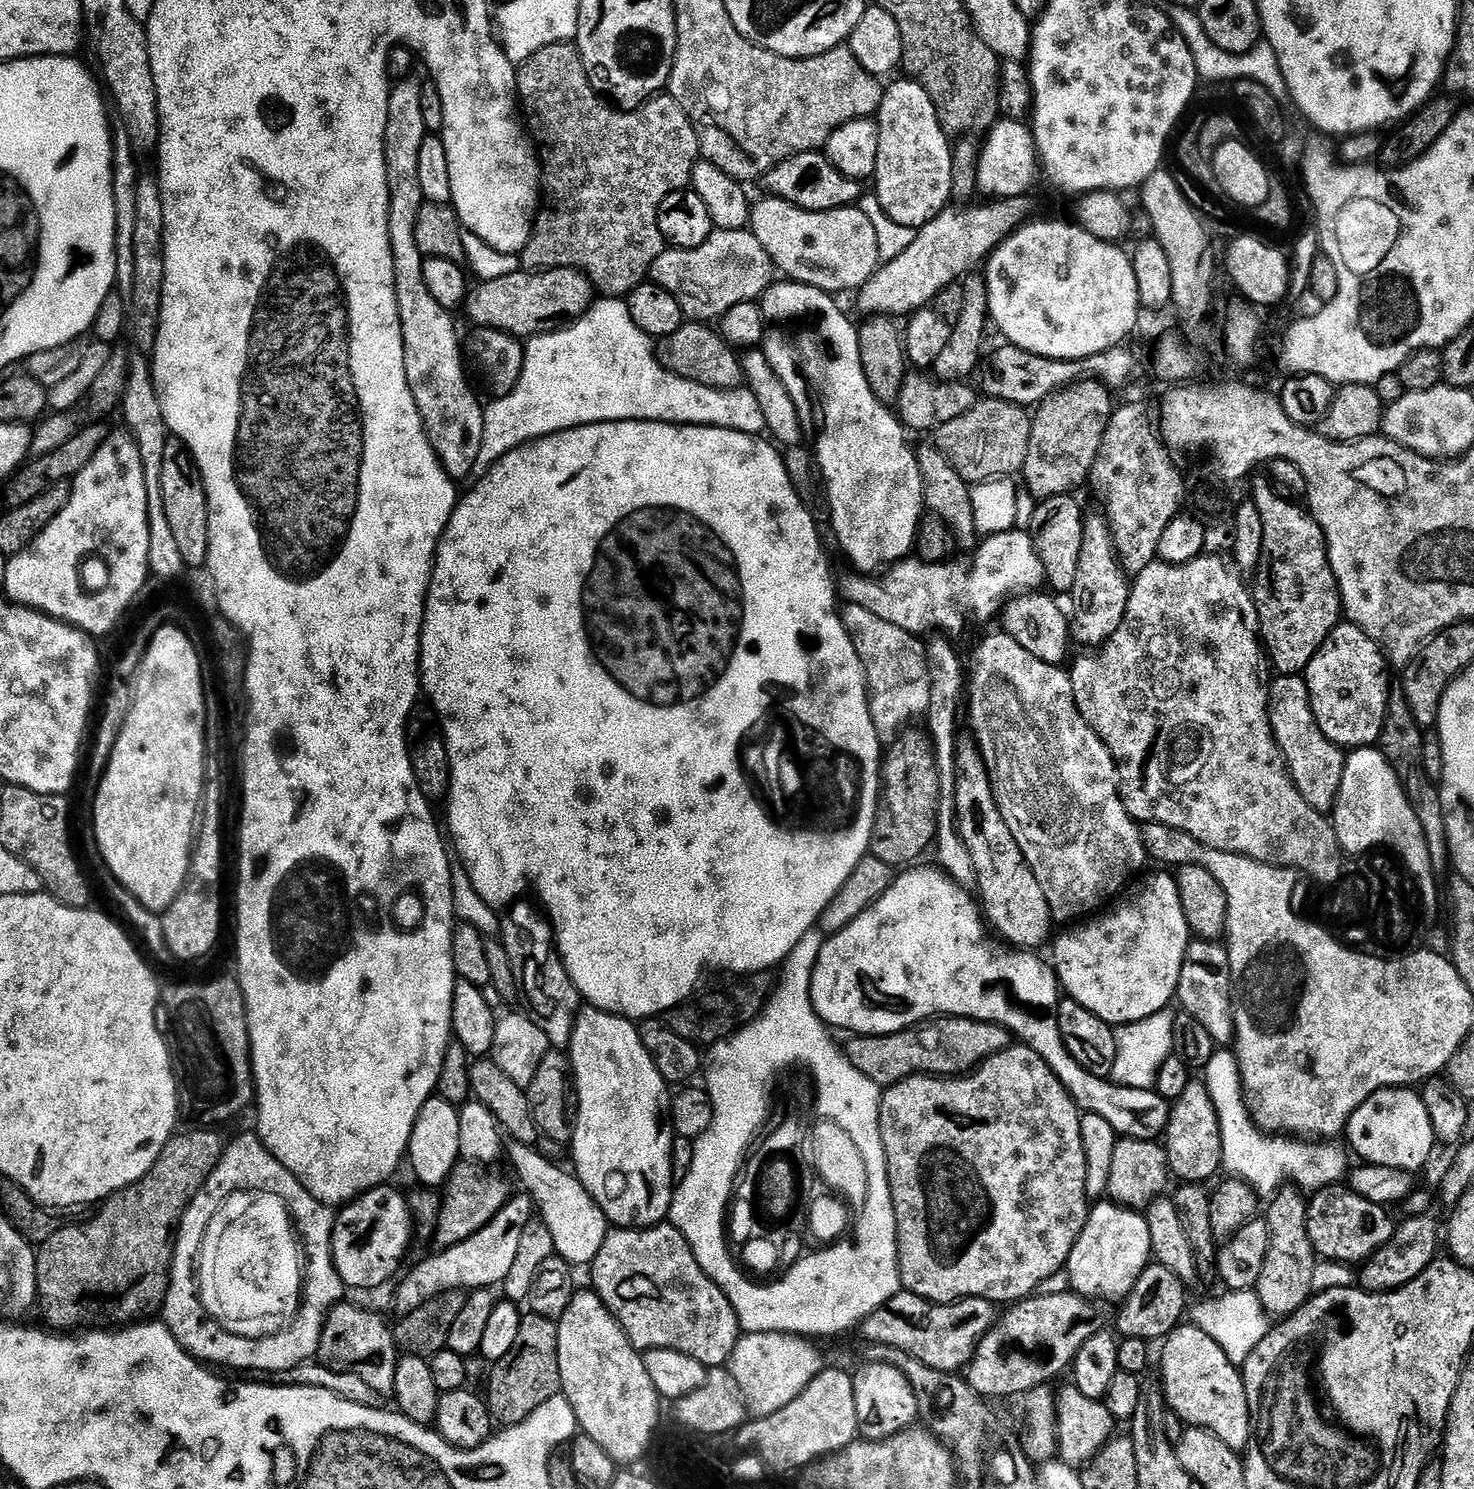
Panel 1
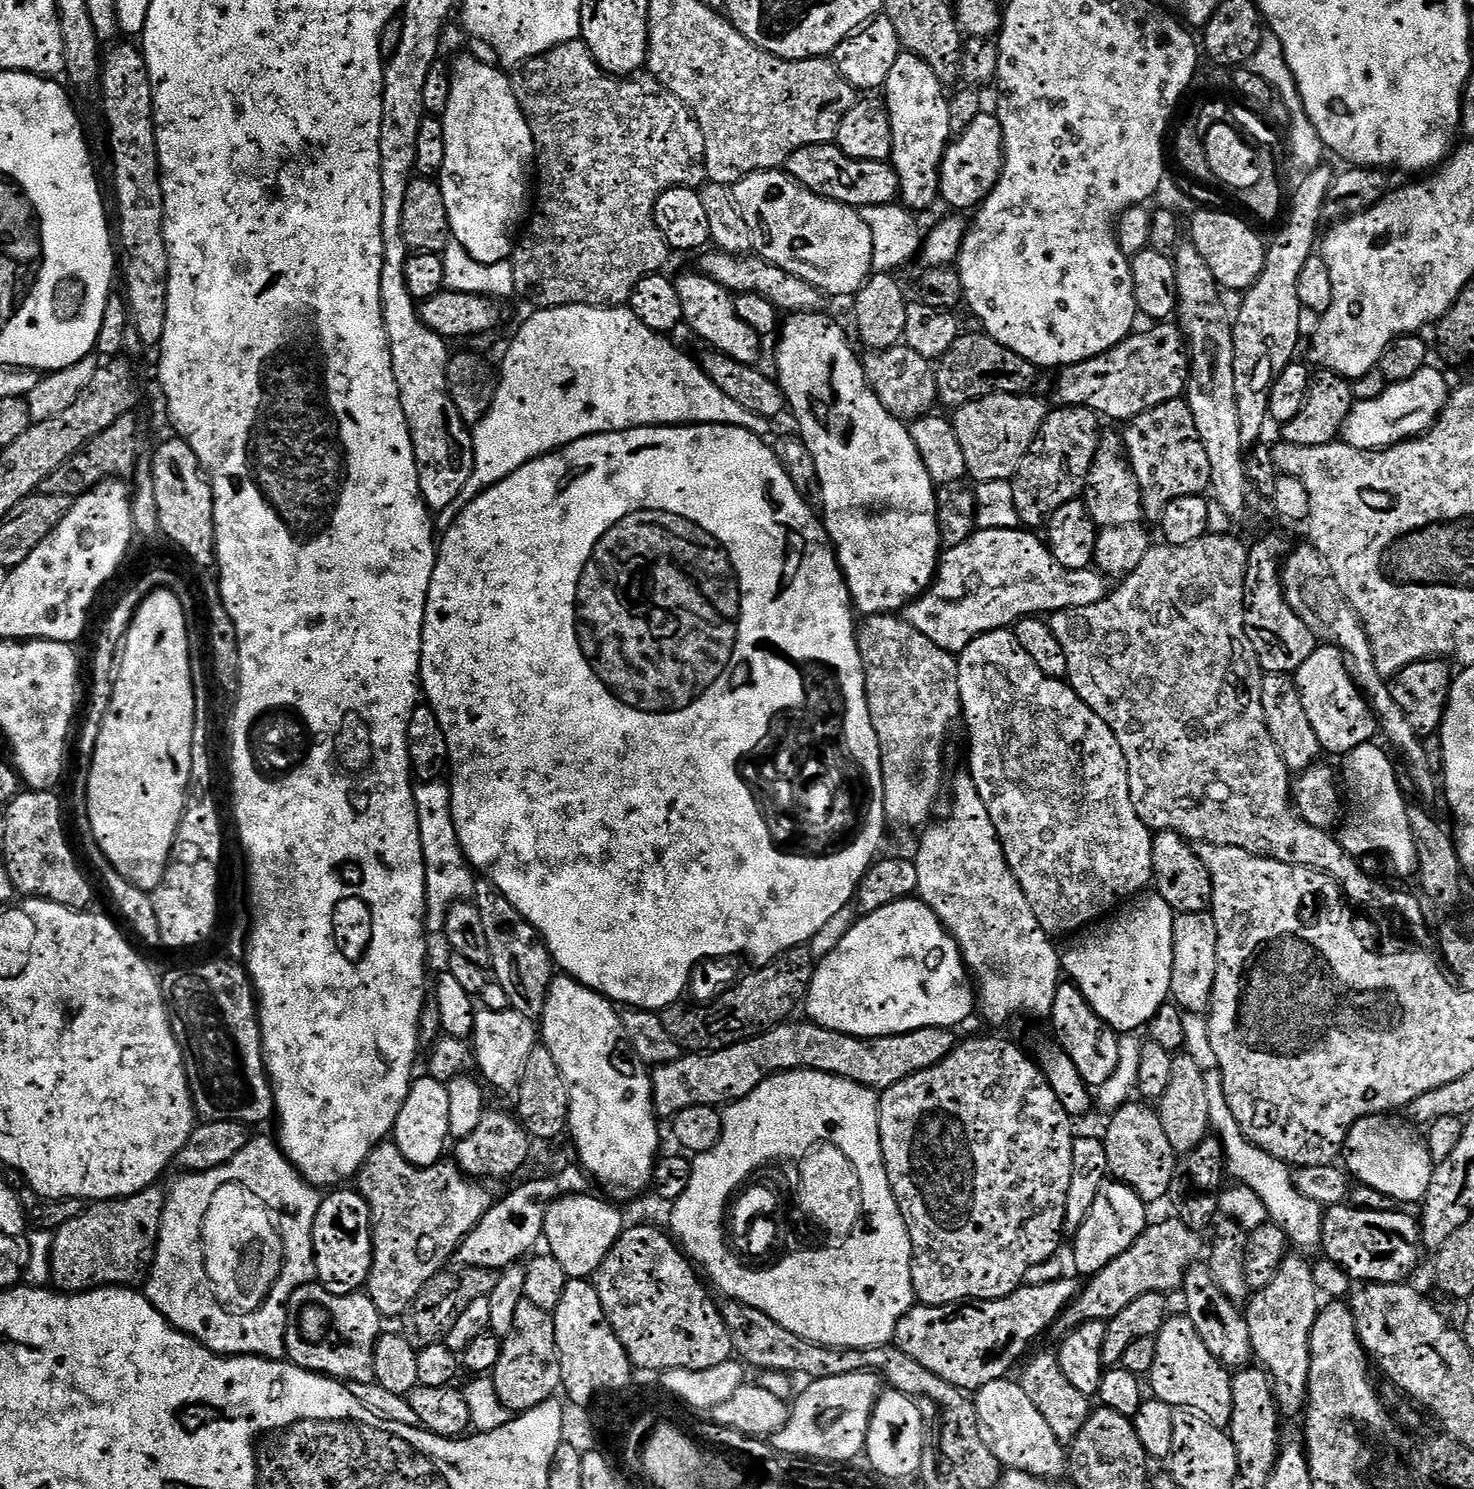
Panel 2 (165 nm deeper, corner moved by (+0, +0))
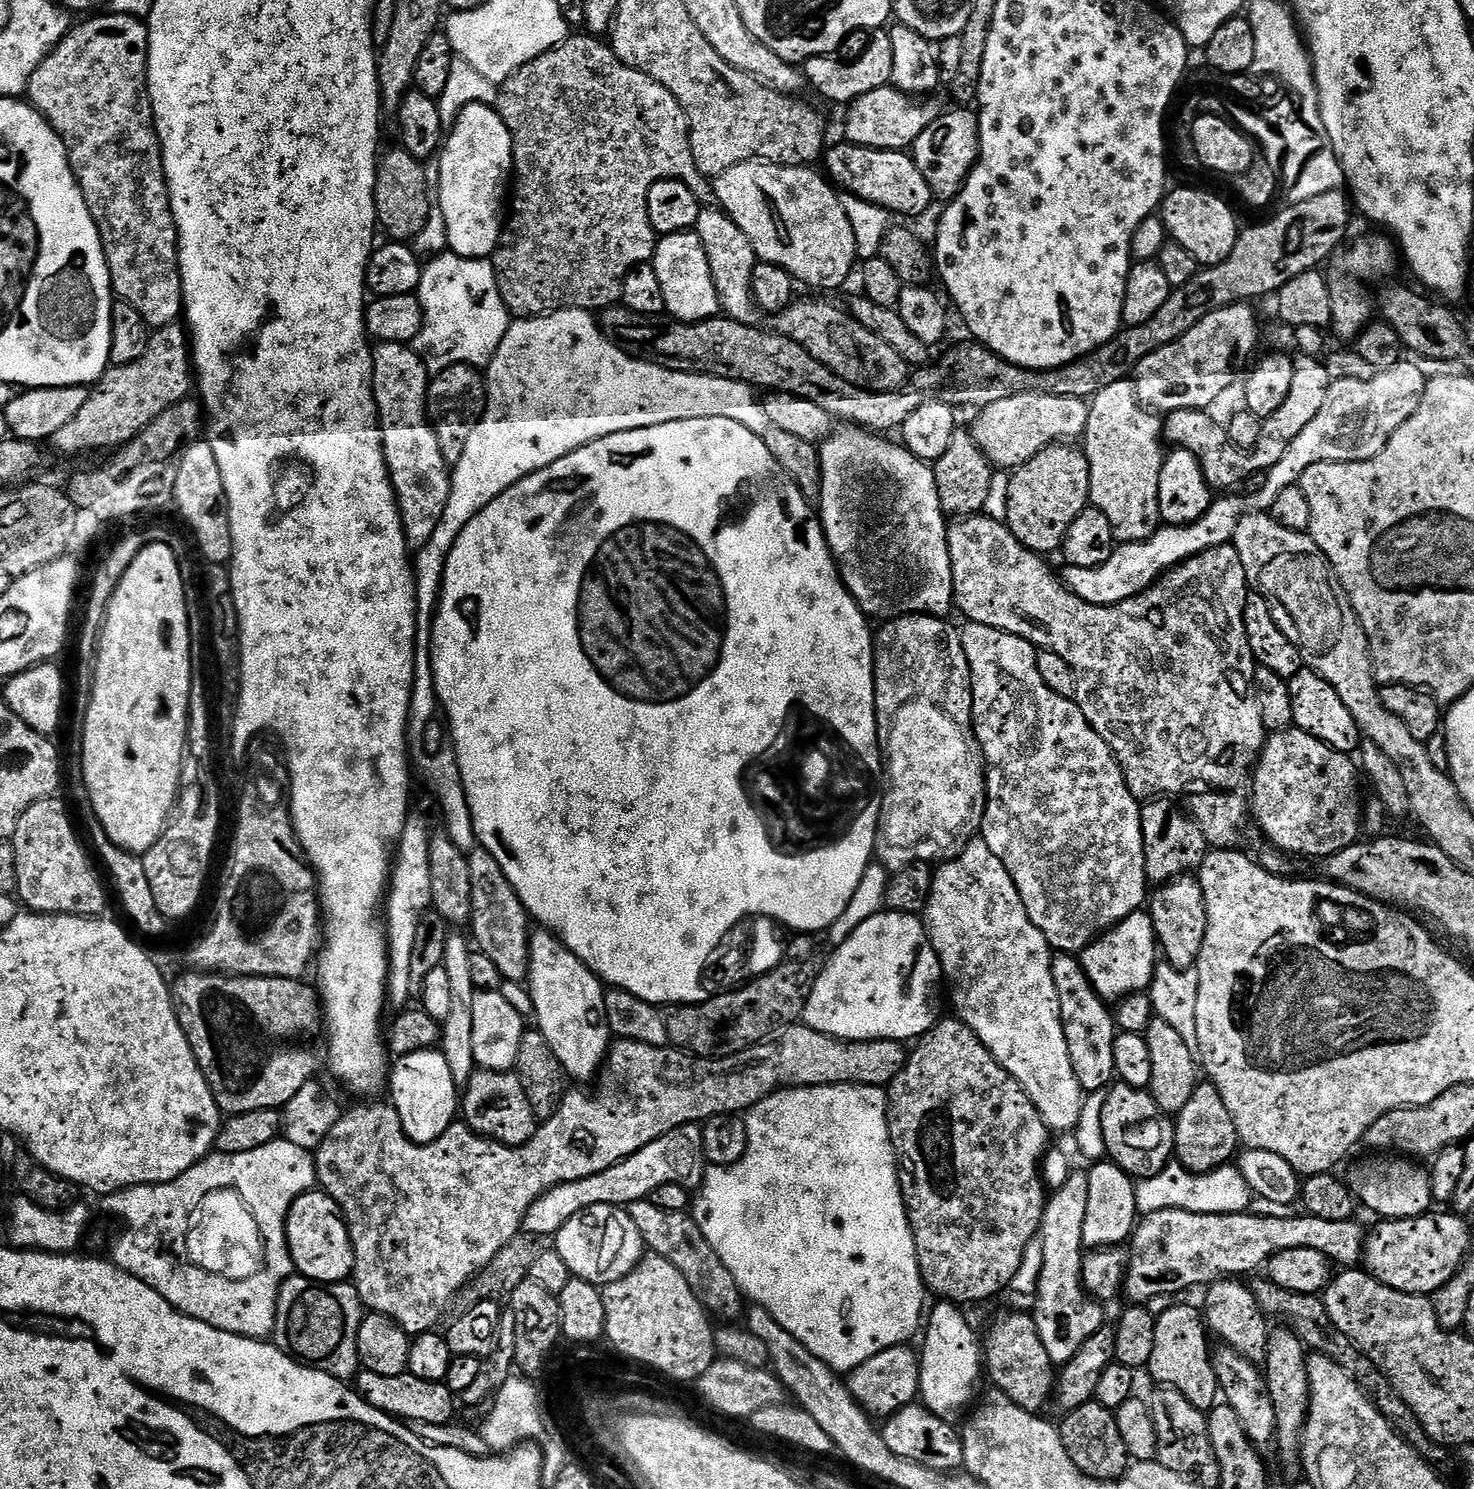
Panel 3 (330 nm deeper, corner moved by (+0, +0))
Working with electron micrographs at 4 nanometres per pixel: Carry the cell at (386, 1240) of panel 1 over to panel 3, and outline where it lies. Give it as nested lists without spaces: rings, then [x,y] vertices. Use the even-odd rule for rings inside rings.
[[[323,1190],[302,1194],[302,1198],[298,1198],[288,1211],[288,1249],[293,1269],[305,1280],[314,1280],[318,1284],[339,1284],[352,1275],[354,1250],[348,1223],[344,1221],[338,1202],[334,1202],[334,1198],[327,1196]]]

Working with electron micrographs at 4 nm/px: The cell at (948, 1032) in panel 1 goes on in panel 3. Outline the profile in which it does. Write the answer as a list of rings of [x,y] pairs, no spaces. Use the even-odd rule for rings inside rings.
[[[797,1022],[791,1028],[783,1029],[775,1038],[762,1044],[755,1044],[754,1047],[747,1048],[745,1052],[735,1052],[732,1056],[719,1058],[694,1056],[675,1046],[659,1048],[643,1042],[617,1039],[609,1047],[606,1063],[598,1073],[598,1079],[595,1081],[595,1084],[597,1083],[596,1092],[565,1091],[557,1103],[556,1113],[549,1120],[543,1121],[530,1138],[530,1142],[526,1142],[522,1146],[511,1148],[496,1140],[487,1140],[484,1136],[477,1136],[463,1122],[453,1122],[434,1142],[416,1144],[404,1133],[402,1122],[391,1103],[364,1102],[361,1103],[364,1104],[361,1108],[345,1111],[314,1151],[316,1183],[327,1196],[334,1198],[334,1202],[338,1202],[344,1215],[344,1221],[348,1223],[348,1233],[354,1250],[354,1266],[350,1280],[355,1284],[365,1309],[389,1316],[402,1331],[408,1333],[409,1337],[421,1336],[423,1332],[433,1331],[437,1327],[436,1323],[443,1318],[444,1311],[450,1308],[460,1289],[466,1287],[468,1281],[473,1276],[477,1276],[497,1256],[502,1250],[502,1246],[506,1246],[506,1242],[510,1242],[515,1236],[520,1235],[530,1206],[534,1206],[536,1199],[549,1192],[554,1186],[566,1182],[578,1182],[578,1178],[590,1178],[590,1174],[610,1170],[610,1166],[622,1162],[627,1156],[633,1156],[635,1152],[642,1150],[642,1146],[670,1134],[675,1128],[681,1128],[683,1124],[700,1124],[712,1116],[747,1113],[749,1108],[762,1102],[762,1098],[766,1098],[772,1092],[782,1088],[813,1088],[827,1084],[865,1084],[875,1088],[884,1088],[891,1084],[892,1079],[904,1069],[904,1064],[909,1057],[909,1053],[906,1048],[904,1052],[904,1048],[905,1045],[899,1040],[839,1040],[833,1036],[822,1034],[803,1022]]]

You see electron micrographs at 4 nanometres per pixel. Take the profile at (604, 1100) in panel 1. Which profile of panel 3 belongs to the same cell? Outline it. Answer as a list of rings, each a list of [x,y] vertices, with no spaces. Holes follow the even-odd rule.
[[[536,930],[528,941],[526,984],[532,987],[535,1027],[546,1038],[550,1050],[554,1050],[561,1069],[576,1080],[591,1081],[605,1063],[610,1047],[604,1005],[606,988],[600,977],[595,976],[552,932]]]

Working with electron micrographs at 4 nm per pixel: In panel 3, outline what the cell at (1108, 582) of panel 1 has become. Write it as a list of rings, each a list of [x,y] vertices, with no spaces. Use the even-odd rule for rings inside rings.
[[[1127,379],[1114,382],[1091,399],[1087,430],[1082,437],[1082,448],[1090,466],[1089,503],[1091,507],[1102,510],[1109,519],[1117,543],[1145,541],[1161,527],[1158,482],[1164,457],[1163,450],[1160,450],[1162,437],[1163,419],[1155,411],[1143,407],[1137,397],[1133,381]]]

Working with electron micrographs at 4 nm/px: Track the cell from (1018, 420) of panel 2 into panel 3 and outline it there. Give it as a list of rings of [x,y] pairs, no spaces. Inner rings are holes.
[[[1014,394],[1014,398],[1002,398],[1002,402],[979,409],[970,431],[993,469],[1015,470],[1048,444],[1079,441],[1087,430],[1089,405],[1088,400],[1062,398],[1059,394]]]

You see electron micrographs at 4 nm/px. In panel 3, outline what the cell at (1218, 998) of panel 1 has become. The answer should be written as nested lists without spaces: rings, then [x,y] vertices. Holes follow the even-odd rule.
[[[1181,878],[1157,887],[1150,896],[1150,915],[1163,959],[1178,969],[1195,969],[1210,915],[1199,879]]]

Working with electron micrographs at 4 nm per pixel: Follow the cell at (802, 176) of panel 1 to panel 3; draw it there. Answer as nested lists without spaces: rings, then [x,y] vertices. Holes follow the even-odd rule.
[[[847,142],[831,148],[832,145],[823,153],[822,164],[828,167],[827,175],[831,183],[839,186],[845,193],[858,196],[866,202],[874,202],[874,206],[882,206],[889,214],[897,217],[920,216],[934,204],[930,186],[926,178],[922,178],[922,170],[918,170],[916,161],[907,151],[867,148]]]

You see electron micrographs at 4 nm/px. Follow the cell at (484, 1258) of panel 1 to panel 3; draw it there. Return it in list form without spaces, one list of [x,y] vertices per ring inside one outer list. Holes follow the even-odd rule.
[[[683,1124],[670,1134],[642,1146],[633,1156],[627,1156],[622,1162],[610,1166],[610,1170],[602,1170],[598,1174],[590,1174],[590,1178],[578,1178],[578,1182],[566,1182],[554,1186],[546,1194],[539,1196],[530,1206],[524,1219],[523,1231],[535,1236],[555,1237],[556,1233],[582,1210],[599,1204],[615,1204],[627,1206],[647,1200],[654,1190],[663,1184],[680,1184],[689,1190],[699,1189],[704,1180],[706,1161],[700,1124]]]

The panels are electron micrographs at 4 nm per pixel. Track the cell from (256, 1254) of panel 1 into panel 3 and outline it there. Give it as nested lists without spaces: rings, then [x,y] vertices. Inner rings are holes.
[[[233,1188],[214,1190],[202,1198],[188,1229],[186,1250],[188,1259],[193,1260],[199,1268],[231,1280],[247,1282],[260,1271],[264,1262],[264,1239],[260,1236],[258,1222]]]

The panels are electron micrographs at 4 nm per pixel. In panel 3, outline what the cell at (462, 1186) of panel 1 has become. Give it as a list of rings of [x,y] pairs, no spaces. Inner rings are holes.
[[[485,1068],[473,1072],[468,1083],[463,1085],[462,1120],[477,1136],[484,1136],[487,1140],[496,1140],[511,1148],[517,1148],[530,1142],[530,1138],[536,1133],[538,1127],[534,1110],[530,1110],[530,1102],[526,1102],[526,1090],[522,1090],[522,1082],[517,1078],[515,1071],[495,1072]]]

